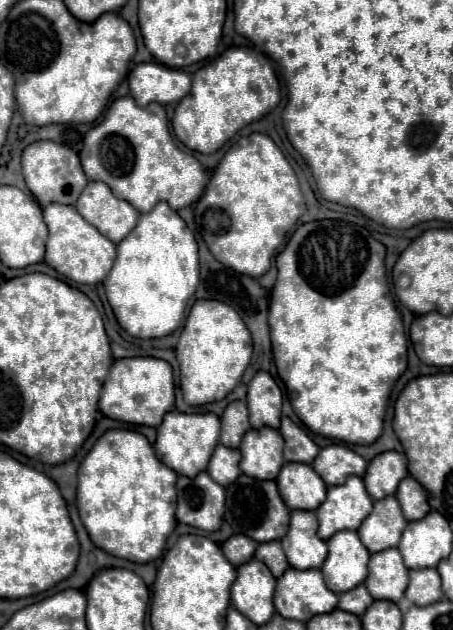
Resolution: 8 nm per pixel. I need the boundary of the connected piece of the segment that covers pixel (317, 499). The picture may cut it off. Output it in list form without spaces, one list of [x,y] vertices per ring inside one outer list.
[[[286,463],[284,469],[280,469],[276,483],[288,509],[314,511],[326,497],[326,485],[312,465]]]

